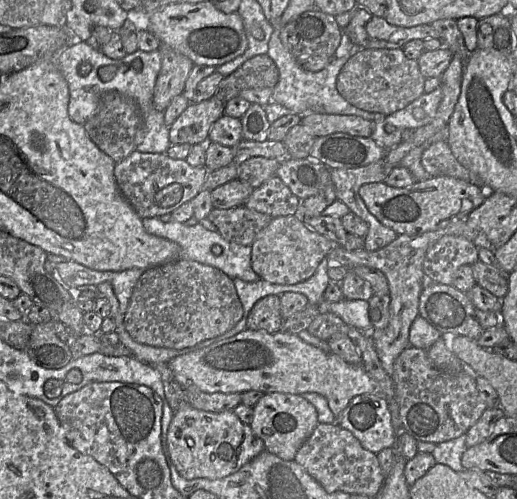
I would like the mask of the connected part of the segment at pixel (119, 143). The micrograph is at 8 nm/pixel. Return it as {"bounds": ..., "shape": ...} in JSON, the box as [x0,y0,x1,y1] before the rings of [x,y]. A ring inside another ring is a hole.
{"bounds":[84,91,143,163],"shape":[[[118,91],[104,93],[94,115],[85,122],[84,128],[94,144],[116,163],[136,150],[143,139],[143,116],[136,102]]]}

